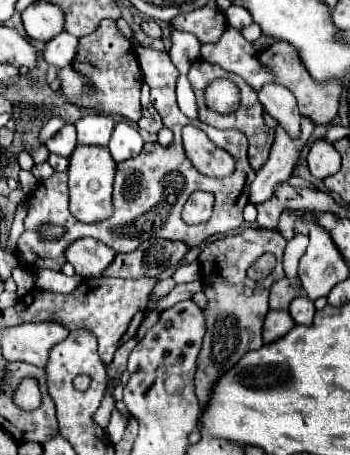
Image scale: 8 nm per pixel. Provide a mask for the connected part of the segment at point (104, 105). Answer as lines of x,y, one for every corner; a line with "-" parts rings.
104,19
94,33
80,39
80,45
78,45
78,51
74,57
74,69
92,79
92,83
96,87
96,95
72,99
72,103
80,105
80,107
94,107
100,113
118,115
132,123
136,123
142,117
142,109
140,109
142,69
138,67
138,59
134,55
134,45
120,35
120,31
116,29
116,23
112,19

